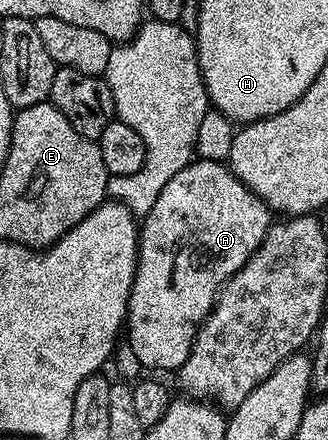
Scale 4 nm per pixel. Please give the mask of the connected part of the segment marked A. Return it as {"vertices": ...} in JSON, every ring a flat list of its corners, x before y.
{"vertices":[[200,159,188,163,186,169,181,169,172,180,162,188,162,193,158,193,158,201,154,201,154,206,150,209,148,215,143,216,140,228,140,248,138,249,138,257,136,258,136,272,134,273,134,285,130,289,130,301,128,302,128,317,126,320,126,339,128,335,128,347,132,350,132,355,144,367,149,367,149,372,160,373,156,371,172,371,179,372,180,366,186,361,186,357,190,357,190,349,194,345,194,337,198,333,198,329,204,323,204,319,212,312,212,307,216,304,216,294,220,292,221,287,227,279,234,273,238,273,238,269,242,269,246,265,246,261,250,261,250,257,262,245,262,241,266,237,268,228,274,222,273,212,269,211,268,206,259,199,248,186,242,182,233,173,227,162,216,159]]}

